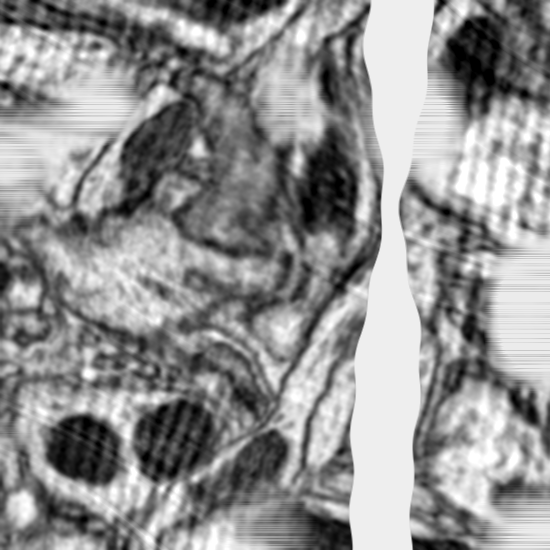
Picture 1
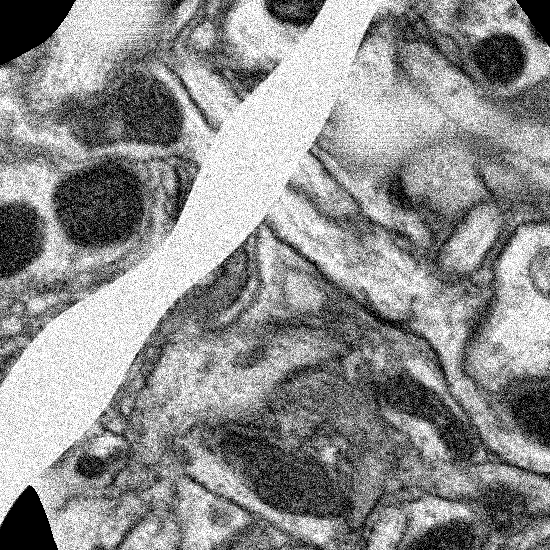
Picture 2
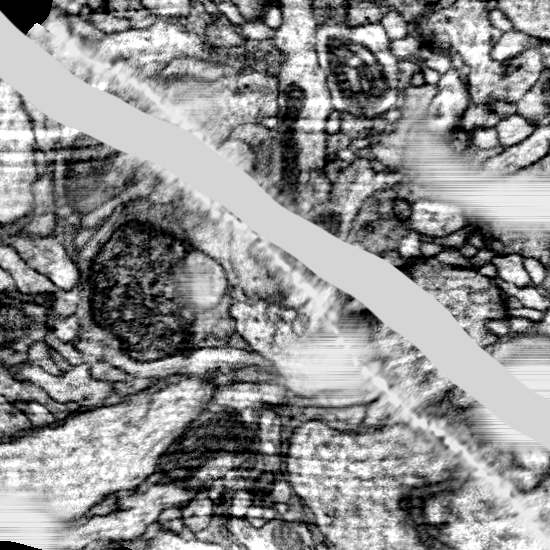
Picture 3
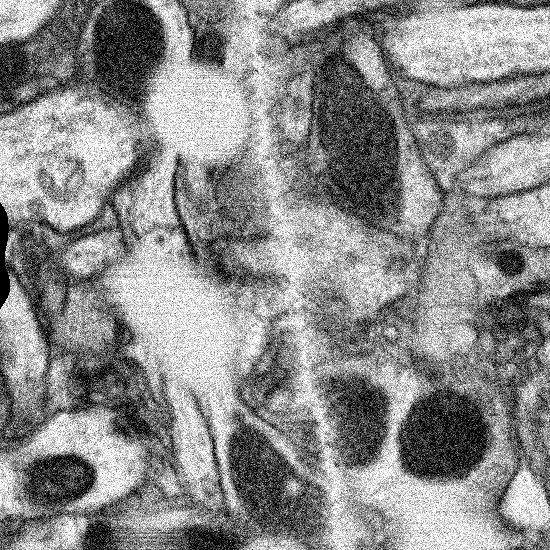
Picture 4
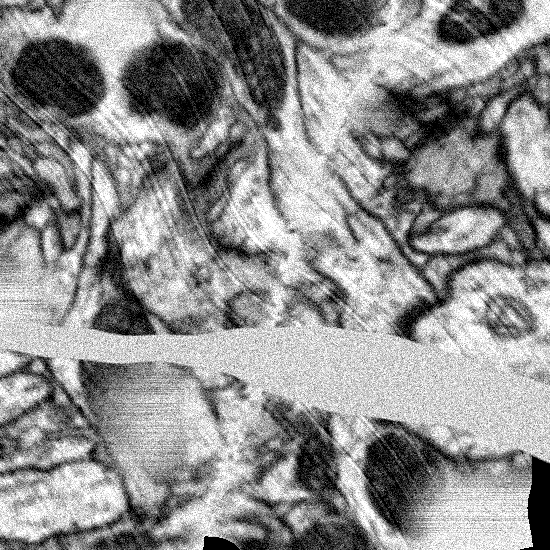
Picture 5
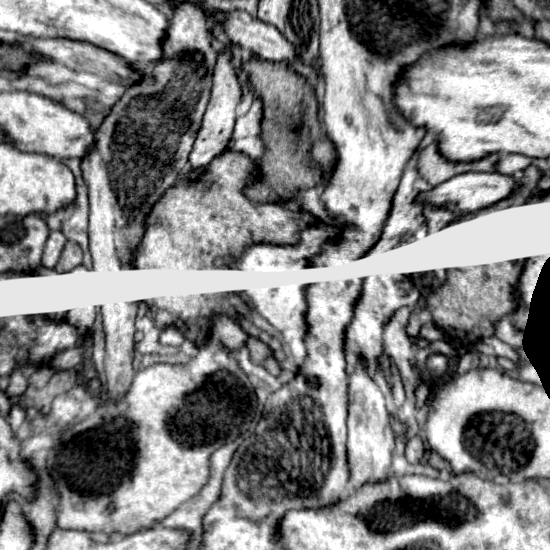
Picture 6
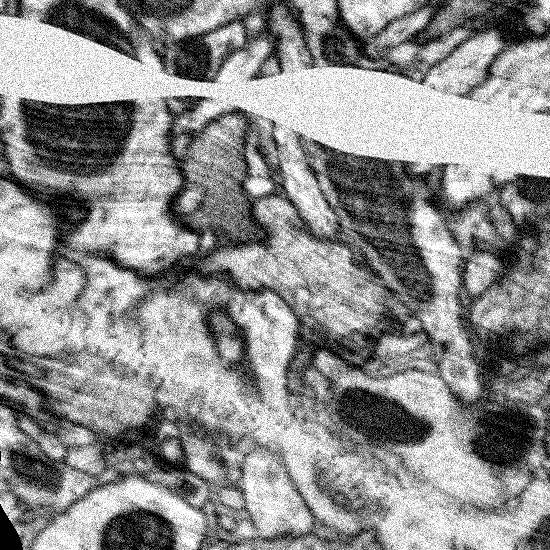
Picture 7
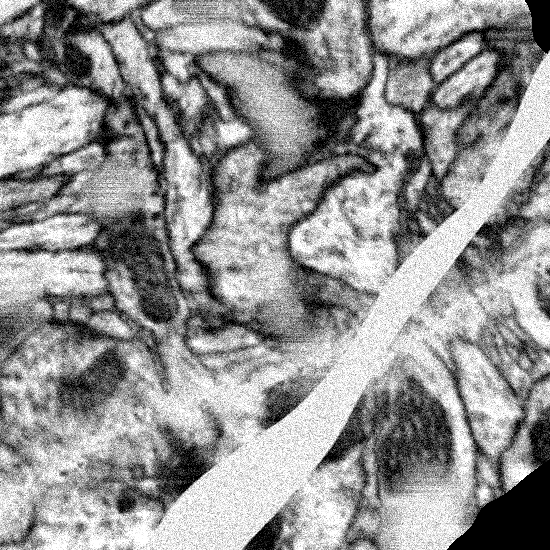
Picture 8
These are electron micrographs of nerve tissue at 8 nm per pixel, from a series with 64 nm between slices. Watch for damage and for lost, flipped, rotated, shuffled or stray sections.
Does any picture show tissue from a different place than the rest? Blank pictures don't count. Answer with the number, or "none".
3

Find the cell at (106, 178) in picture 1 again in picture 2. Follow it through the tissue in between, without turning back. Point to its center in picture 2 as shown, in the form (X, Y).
(278, 477)

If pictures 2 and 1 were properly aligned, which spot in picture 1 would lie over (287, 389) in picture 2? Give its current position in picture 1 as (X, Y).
(204, 232)

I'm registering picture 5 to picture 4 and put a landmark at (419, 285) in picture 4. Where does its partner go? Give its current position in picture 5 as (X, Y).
(95, 234)

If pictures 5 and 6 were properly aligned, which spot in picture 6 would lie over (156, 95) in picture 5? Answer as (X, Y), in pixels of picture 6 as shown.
(185, 402)

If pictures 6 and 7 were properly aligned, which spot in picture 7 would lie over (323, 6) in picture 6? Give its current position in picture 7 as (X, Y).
(160, 65)

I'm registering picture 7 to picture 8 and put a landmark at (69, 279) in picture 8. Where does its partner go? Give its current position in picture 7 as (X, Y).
(466, 192)

